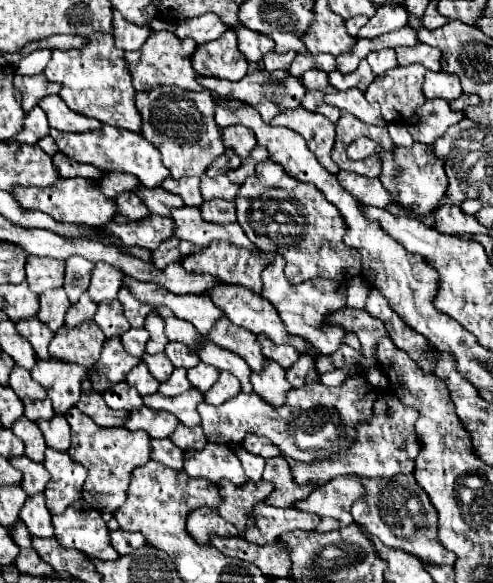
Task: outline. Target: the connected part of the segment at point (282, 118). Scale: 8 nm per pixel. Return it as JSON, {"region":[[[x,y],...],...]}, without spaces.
{"region":[[[298,107],[298,109],[282,111],[270,123],[284,125],[284,127],[300,133],[308,141],[310,151],[316,155],[316,159],[320,161],[320,165],[326,171],[330,171],[332,175],[336,175],[340,171],[334,165],[334,161],[330,159],[330,151],[334,145],[334,123],[330,123],[330,119]]]}

